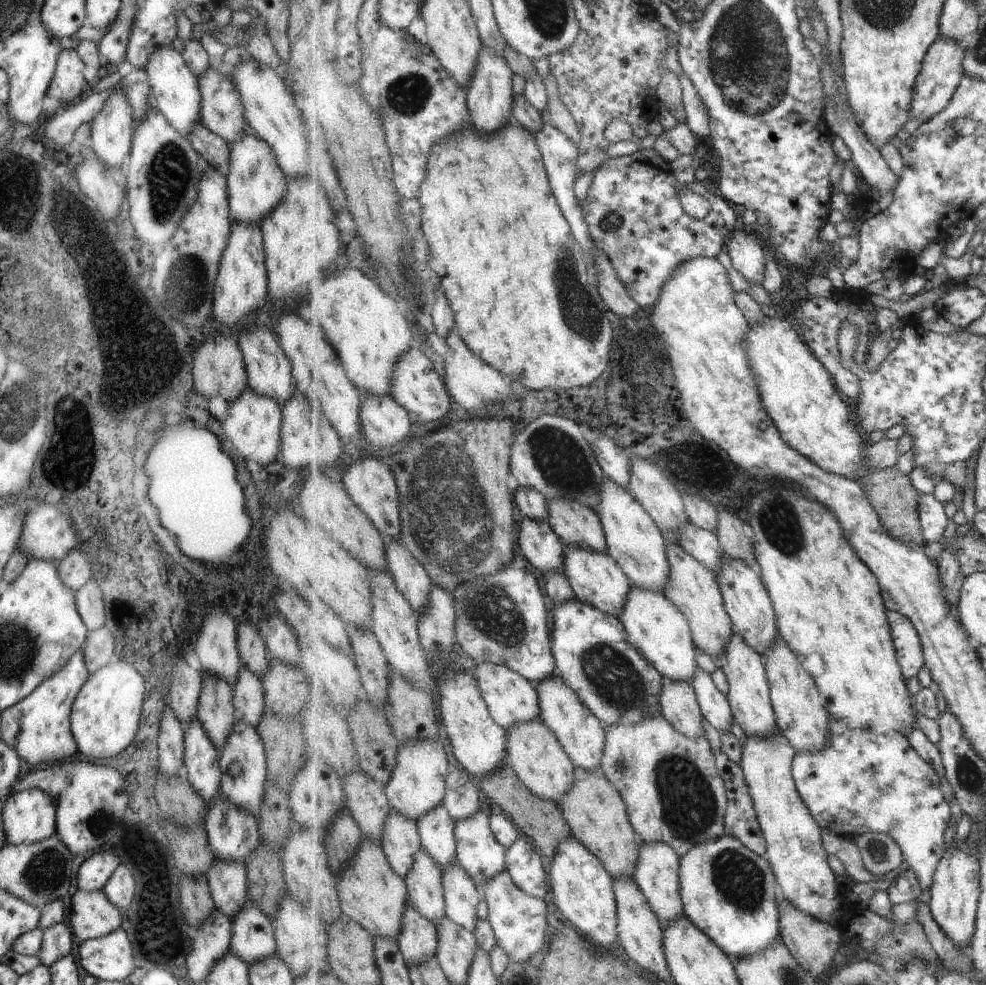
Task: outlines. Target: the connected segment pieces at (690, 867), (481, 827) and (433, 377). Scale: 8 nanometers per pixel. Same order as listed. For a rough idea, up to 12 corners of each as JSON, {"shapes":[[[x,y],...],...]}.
{"shapes":[[[731,834],[680,857],[684,914],[732,960],[771,949],[771,863]],[[487,812],[455,823],[457,860],[477,888],[503,873],[507,849]],[[418,348],[396,362],[390,394],[413,420],[435,422],[451,395]]]}

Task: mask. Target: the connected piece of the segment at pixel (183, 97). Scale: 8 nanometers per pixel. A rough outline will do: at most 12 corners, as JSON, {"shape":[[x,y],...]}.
{"shape":[[171,45],[144,71],[156,108],[183,136],[199,123],[195,76]]}

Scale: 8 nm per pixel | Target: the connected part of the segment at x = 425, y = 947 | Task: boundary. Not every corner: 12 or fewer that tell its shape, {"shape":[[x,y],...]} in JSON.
{"shape":[[409,898],[397,940],[409,966],[436,956],[436,927]]}

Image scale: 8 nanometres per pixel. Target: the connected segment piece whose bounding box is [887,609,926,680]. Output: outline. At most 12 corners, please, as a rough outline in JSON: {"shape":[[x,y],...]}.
{"shape":[[887,610],[906,679],[926,666],[924,646],[904,614]]}

